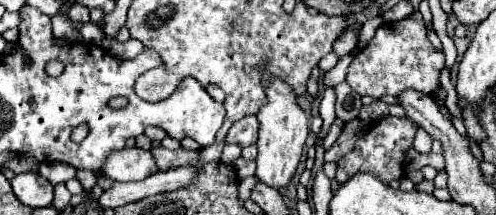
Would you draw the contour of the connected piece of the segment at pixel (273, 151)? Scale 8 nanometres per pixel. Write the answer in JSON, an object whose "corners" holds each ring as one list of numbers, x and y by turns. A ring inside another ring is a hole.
{"corners":[[264,73,262,83,266,85,268,103,258,111,260,135,258,135,258,143,256,143,256,147,258,147,256,177,274,189,286,189,300,165,302,149,304,149,306,135,308,135,308,119,306,119,306,113,298,107,296,95,284,81,274,79,268,73]]}

